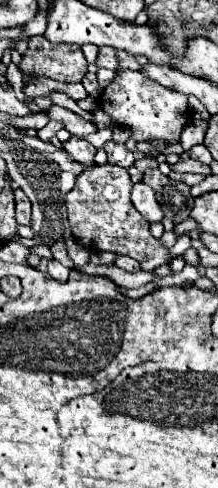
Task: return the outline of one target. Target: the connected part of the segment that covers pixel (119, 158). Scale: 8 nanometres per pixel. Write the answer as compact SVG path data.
M109 140L109 142L105 144L105 152L107 152L107 158L109 158L107 162L109 162L109 164L119 164L119 166L123 166L123 168L129 168L129 166L133 164L133 160L135 160L133 152L127 150L125 144L115 144L113 140Z

